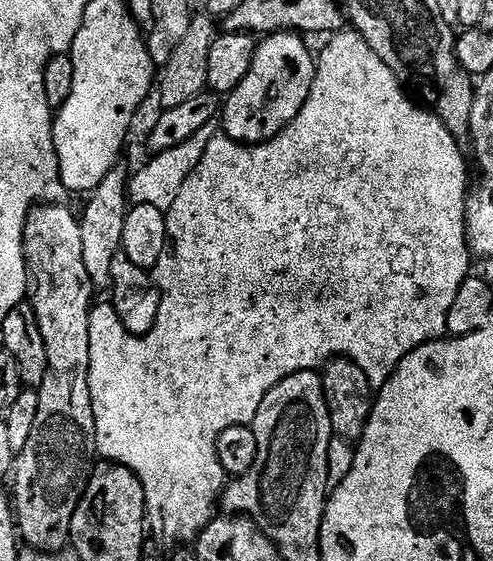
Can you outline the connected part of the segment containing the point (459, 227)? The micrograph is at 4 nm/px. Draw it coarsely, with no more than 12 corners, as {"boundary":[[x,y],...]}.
{"boundary":[[354,29],[274,140],[148,157],[92,305],[100,459],[171,542],[225,428],[383,386],[472,273],[461,144]]}

